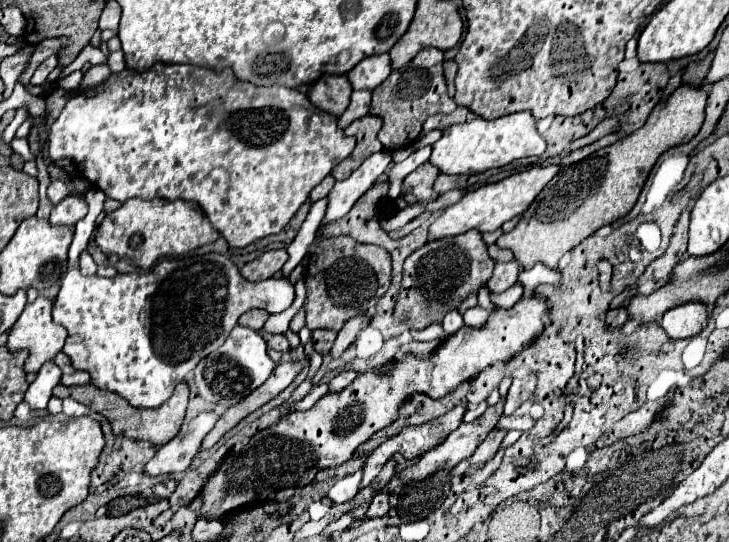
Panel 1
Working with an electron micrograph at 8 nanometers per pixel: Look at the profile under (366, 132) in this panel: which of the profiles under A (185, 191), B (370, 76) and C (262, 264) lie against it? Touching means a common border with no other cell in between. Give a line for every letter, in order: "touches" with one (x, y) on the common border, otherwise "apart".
A: touches (350, 153)
B: apart
C: apart

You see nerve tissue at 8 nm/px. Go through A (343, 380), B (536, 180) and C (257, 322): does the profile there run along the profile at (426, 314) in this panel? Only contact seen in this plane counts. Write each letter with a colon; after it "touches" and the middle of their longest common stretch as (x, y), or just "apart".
A: apart
B: touches (456, 235)
C: apart

